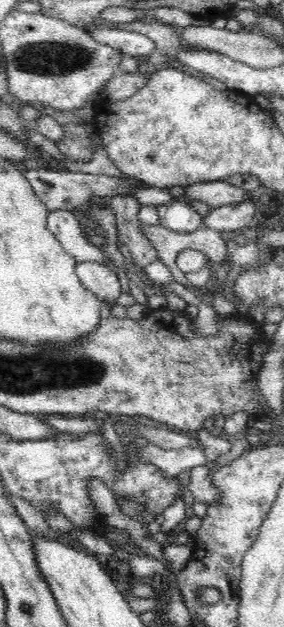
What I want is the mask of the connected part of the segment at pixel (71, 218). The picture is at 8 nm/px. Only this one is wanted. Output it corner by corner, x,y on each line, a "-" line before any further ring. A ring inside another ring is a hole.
67,209
50,211
46,223
48,229
60,240
63,248
73,255
76,261
96,261
106,263
108,266
112,264
104,249
88,241
77,212

